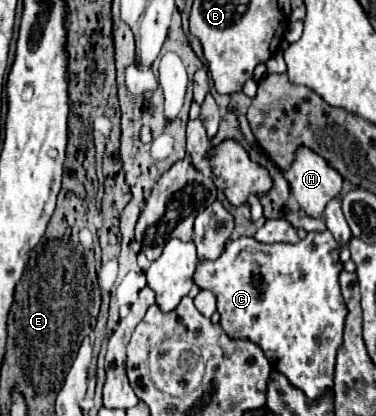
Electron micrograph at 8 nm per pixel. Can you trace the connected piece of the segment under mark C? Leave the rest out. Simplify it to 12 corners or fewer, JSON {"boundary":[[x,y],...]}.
{"boundary":[[241,237],[193,281],[319,399],[343,341],[339,245]]}

